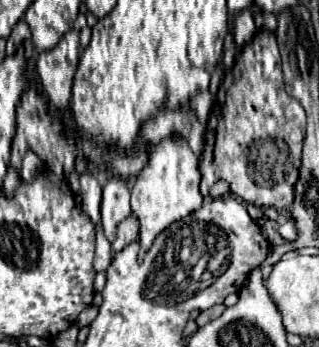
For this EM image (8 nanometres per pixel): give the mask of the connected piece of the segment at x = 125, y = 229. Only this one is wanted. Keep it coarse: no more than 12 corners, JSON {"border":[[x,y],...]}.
{"border":[[129,216],[117,228],[113,254],[137,238],[137,218]]}

